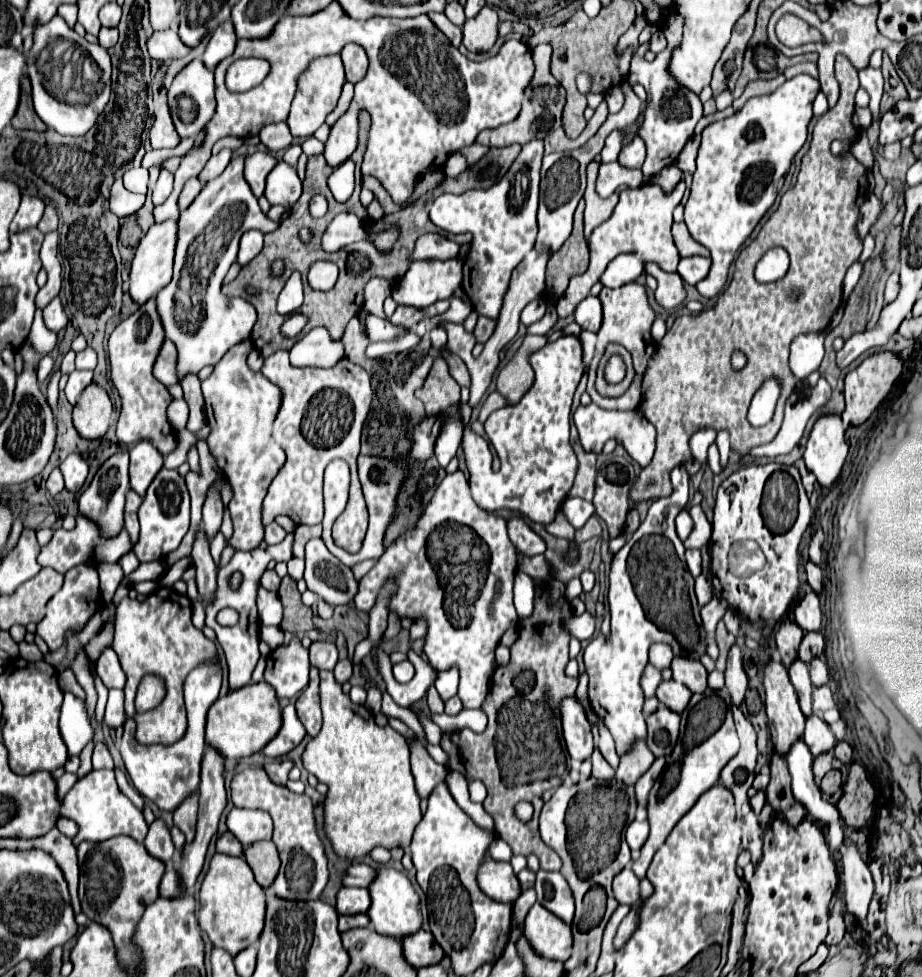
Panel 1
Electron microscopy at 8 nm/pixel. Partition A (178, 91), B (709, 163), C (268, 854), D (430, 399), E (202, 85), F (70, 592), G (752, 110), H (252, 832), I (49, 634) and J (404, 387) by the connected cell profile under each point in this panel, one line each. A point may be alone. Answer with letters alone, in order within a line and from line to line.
A E
B G
C
D
F I
H
J

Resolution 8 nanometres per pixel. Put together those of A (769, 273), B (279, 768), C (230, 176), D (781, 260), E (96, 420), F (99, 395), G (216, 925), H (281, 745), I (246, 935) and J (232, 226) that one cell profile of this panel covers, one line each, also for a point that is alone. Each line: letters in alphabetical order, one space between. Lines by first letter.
A D
B
C J
E F
G I
H

